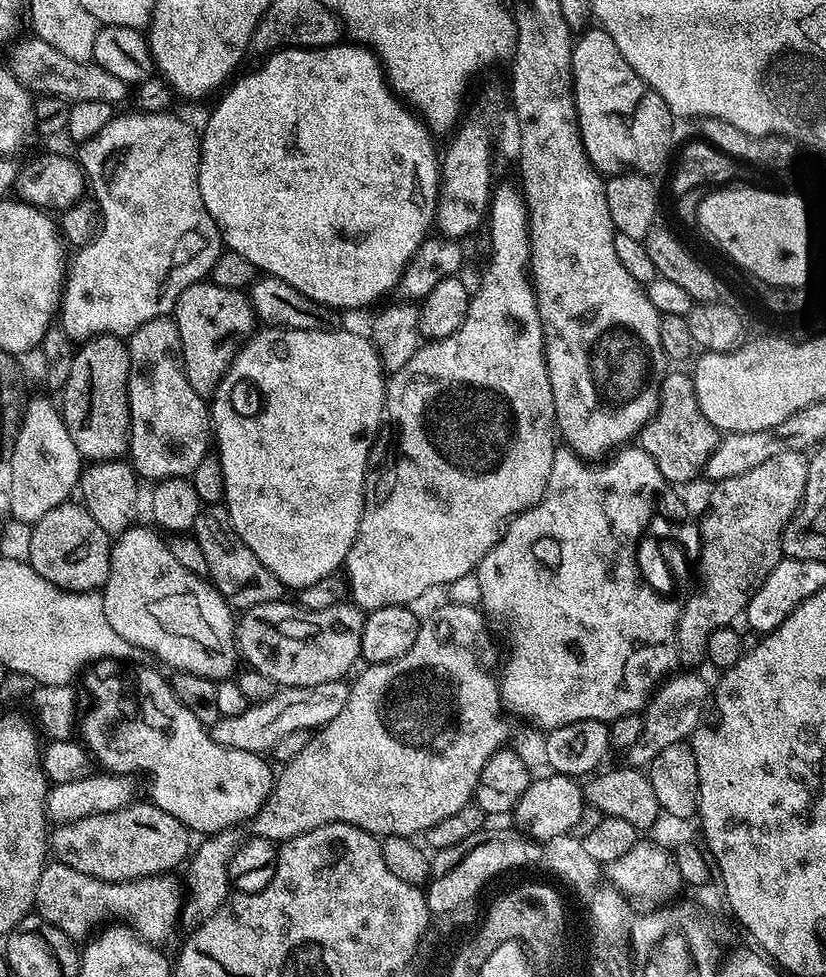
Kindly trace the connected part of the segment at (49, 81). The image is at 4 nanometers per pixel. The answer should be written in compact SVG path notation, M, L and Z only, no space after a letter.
M35 38L22 40L11 45L10 67L18 82L29 92L45 96L61 96L63 100L69 102L106 102L113 106L119 106L127 98L130 85L117 75L110 74L110 70L102 70L102 66L94 62L86 64L74 62L74 58L58 54L54 46L41 40Z

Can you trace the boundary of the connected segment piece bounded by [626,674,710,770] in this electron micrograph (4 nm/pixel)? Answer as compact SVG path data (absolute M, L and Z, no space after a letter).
M676 674L665 679L643 709L643 735L635 744L626 748L626 754L628 754L627 767L647 769L652 759L662 750L666 750L666 746L687 741L701 723L700 715L704 712L704 699L707 696L709 699L710 696L710 684L707 684L702 677L696 676L700 674L680 675Z

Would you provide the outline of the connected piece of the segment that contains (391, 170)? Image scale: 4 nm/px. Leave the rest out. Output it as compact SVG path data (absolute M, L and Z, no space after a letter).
M337 42L331 44L328 48L281 48L279 52L273 52L267 57L268 60L264 64L261 72L252 72L249 76L244 76L220 101L216 104L216 109L212 112L212 117L208 120L204 132L200 136L200 173L198 174L198 186L202 194L202 202L206 206L206 210L210 210L210 218L214 218L214 222L220 231L220 239L223 247L229 252L237 252L242 254L242 258L246 258L246 262L250 262L264 276L276 276L282 282L286 282L290 286L294 286L294 290L302 290L302 294L306 294L306 298L314 298L316 302L322 302L327 308L343 310L343 308L364 308L368 303L374 301L383 292L392 289L399 283L400 275L404 272L405 265L412 259L412 255L420 248L422 241L429 235L428 227L431 229L434 224L434 215L436 213L436 202L440 195L440 160L438 159L438 148L432 145L434 139L433 133L429 131L423 120L415 111L409 110L397 98L396 94L388 87L388 82L384 74L384 69L380 67L380 62L376 56L369 52L367 48L355 43Z

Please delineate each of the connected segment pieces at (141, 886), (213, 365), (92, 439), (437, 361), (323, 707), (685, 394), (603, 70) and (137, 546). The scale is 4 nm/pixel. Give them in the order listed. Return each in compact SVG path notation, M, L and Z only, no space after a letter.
M48 862L38 878L34 908L43 920L50 922L50 926L58 926L58 930L76 942L91 937L97 929L109 923L108 916L113 916L116 919L113 921L131 928L148 944L164 946L171 938L176 923L179 925L182 920L182 884L174 877L163 874L127 880L121 884L106 884L65 864Z
M211 282L191 284L189 288L182 290L182 294L178 298L174 319L180 335L180 358L186 378L190 382L190 386L194 386L196 393L205 398L211 397L215 393L216 387L219 386L220 380L228 373L232 359L240 353L240 349L253 335L252 323L257 323L258 317L252 309L252 301L238 288L227 288Z
M96 336L75 349L70 378L62 393L62 415L66 430L70 430L70 438L74 438L74 446L85 461L118 460L129 451L132 426L128 405L129 378L130 354L121 337Z
M519 187L500 188L491 195L486 213L486 229L492 239L492 261L480 280L480 289L471 293L466 310L466 318L454 334L441 340L421 343L420 348L398 371L387 377L384 386L384 415L387 423L388 449L380 460L380 465L373 467L364 478L364 509L358 534L348 551L346 561L346 579L350 589L351 603L359 606L365 613L378 610L382 606L415 605L419 596L427 594L431 588L443 589L458 578L470 576L486 558L486 554L504 536L504 529L513 516L525 512L540 501L550 478L550 466L554 466L554 454L558 447L558 436L554 431L556 411L554 396L550 390L548 363L544 357L544 331L540 325L540 315L536 309L536 293L532 291L528 255L528 208Z
M343 679L323 682L313 688L283 688L281 687L270 698L270 702L249 704L248 709L234 717L221 716L217 724L211 725L210 735L212 741L234 750L246 750L261 754L275 749L276 743L286 734L294 734L294 730L319 730L329 724L342 706L346 706L349 685Z
M669 371L660 384L660 405L639 434L639 447L644 448L650 458L654 458L654 466L662 470L669 484L679 486L690 483L696 475L699 477L703 473L720 438L721 433L710 422L710 418L702 414L702 406L698 406L691 375L687 371Z
M592 26L575 37L572 92L576 96L580 141L597 172L620 174L631 170L653 174L667 162L672 148L673 114L663 98L622 58L622 50L614 46L614 38L604 28Z
M130 527L111 541L110 574L102 589L104 609L110 626L114 626L114 631L122 634L126 642L136 644L149 657L157 656L162 663L169 664L169 669L202 674L217 682L229 679L237 671L238 661L238 620L232 605L205 577L192 573L181 563L179 555L164 545L155 527L140 527Z

